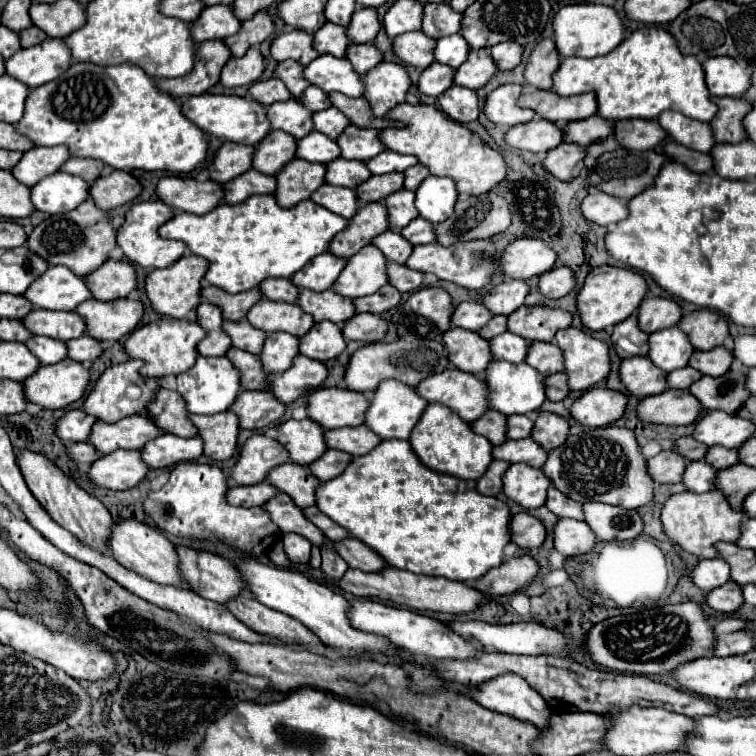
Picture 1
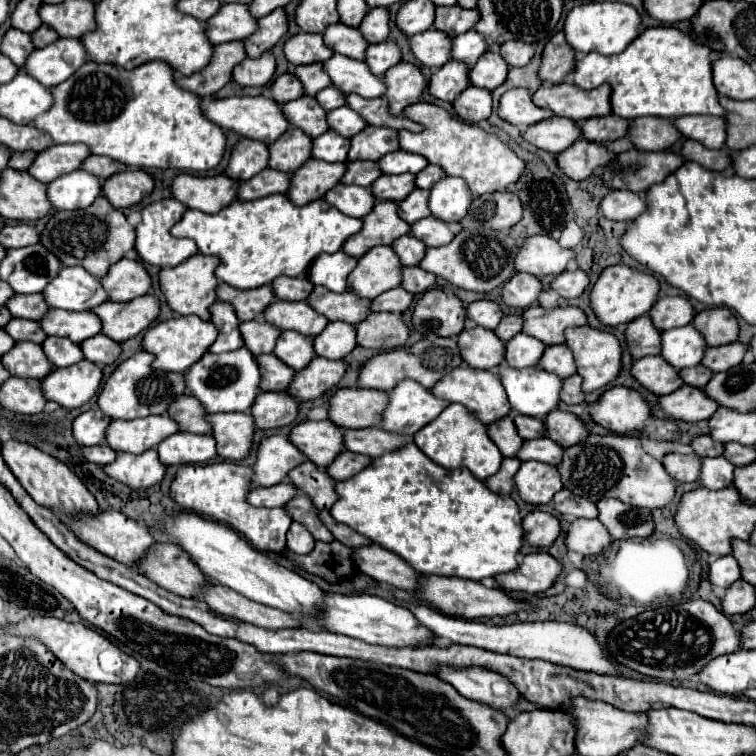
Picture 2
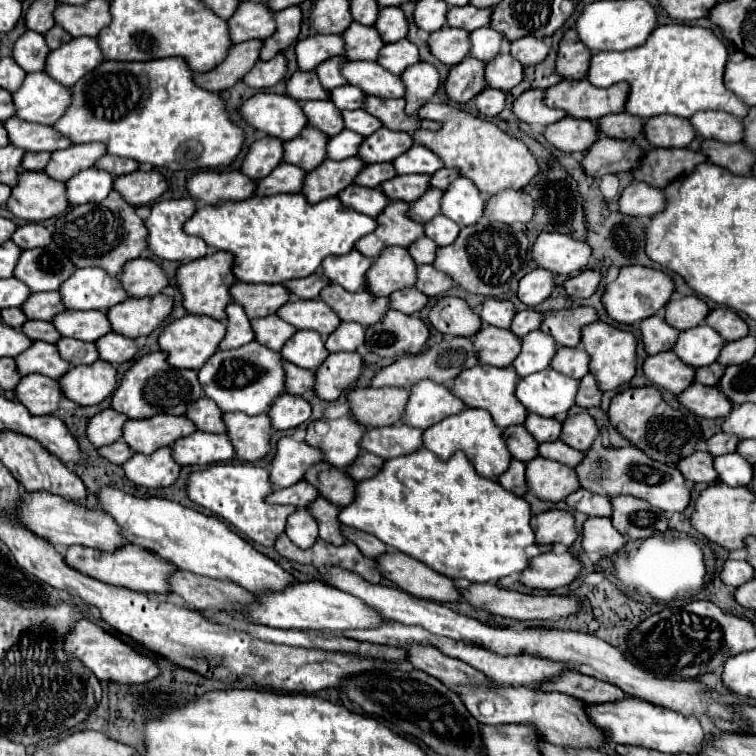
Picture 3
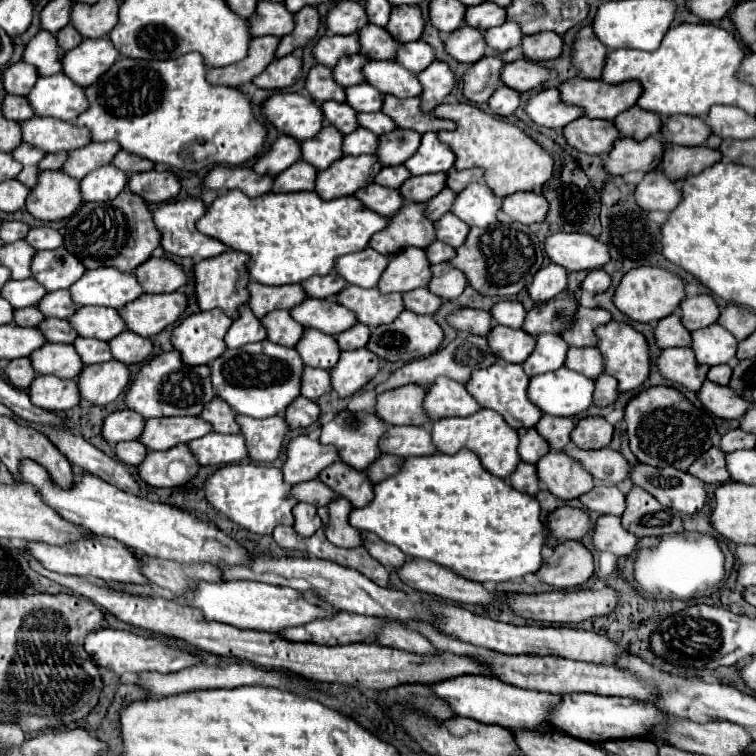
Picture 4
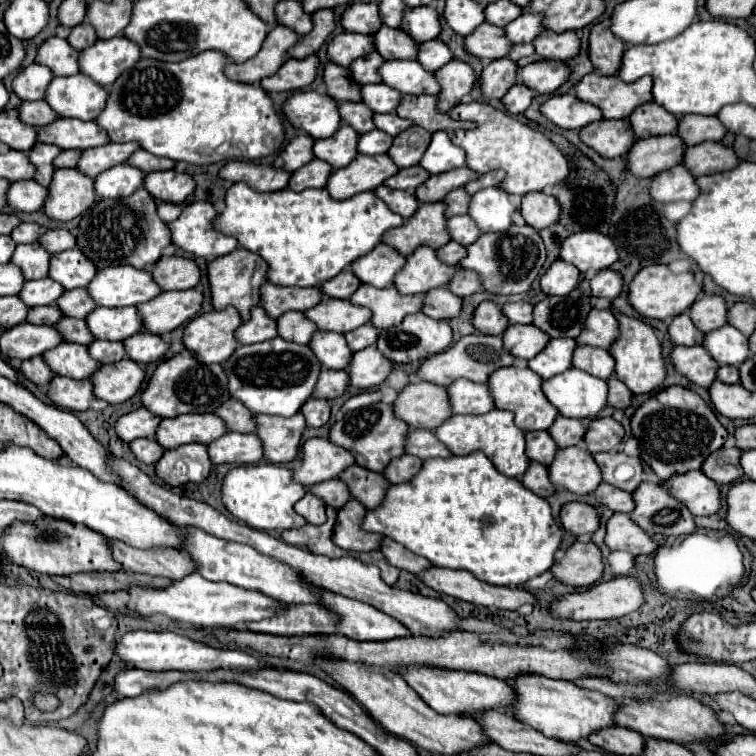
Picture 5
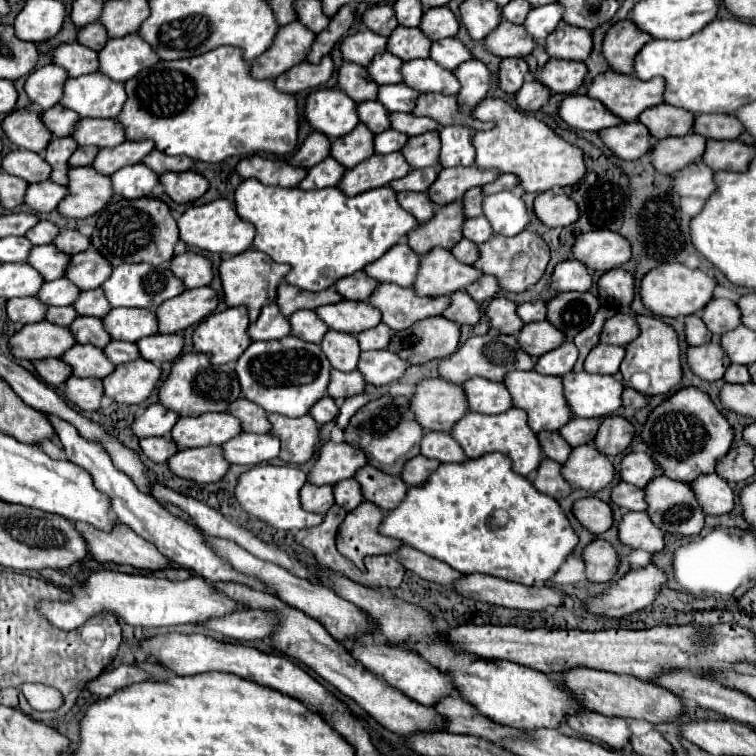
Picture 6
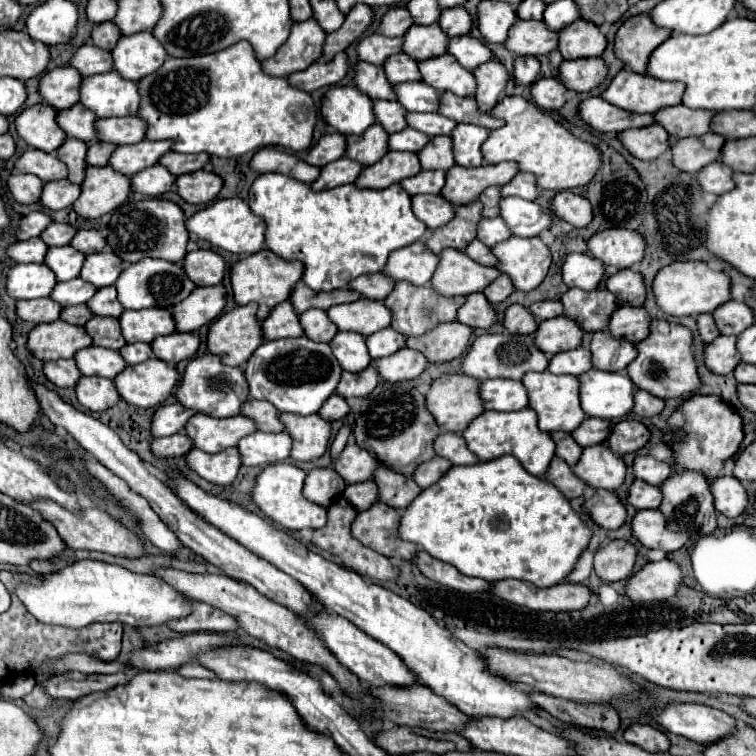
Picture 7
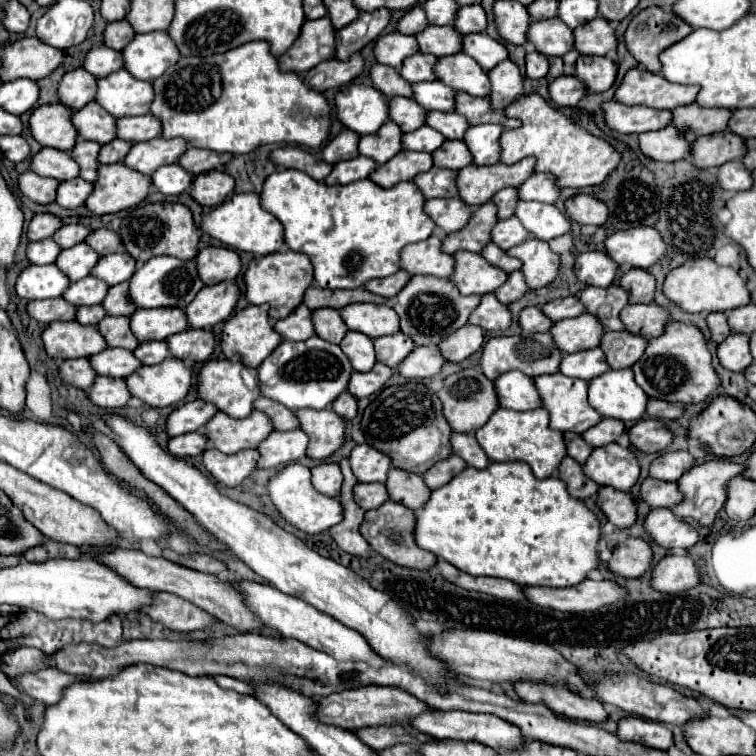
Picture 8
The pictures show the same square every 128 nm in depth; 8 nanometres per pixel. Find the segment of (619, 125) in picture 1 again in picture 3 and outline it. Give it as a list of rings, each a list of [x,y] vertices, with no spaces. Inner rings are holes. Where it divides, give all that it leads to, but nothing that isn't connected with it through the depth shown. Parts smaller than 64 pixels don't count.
[[[680,116],[648,118],[642,132],[654,148],[686,148],[696,134],[688,120],[680,120]]]

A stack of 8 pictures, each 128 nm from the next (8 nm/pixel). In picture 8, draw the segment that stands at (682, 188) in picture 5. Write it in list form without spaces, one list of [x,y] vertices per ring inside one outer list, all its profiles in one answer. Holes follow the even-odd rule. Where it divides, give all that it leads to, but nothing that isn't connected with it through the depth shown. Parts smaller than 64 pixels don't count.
[[[740,160],[722,164],[722,166],[716,170],[716,180],[718,180],[718,186],[720,186],[720,188],[730,190],[730,192],[740,192],[740,190],[752,186],[750,172],[744,168],[744,164],[742,164]]]

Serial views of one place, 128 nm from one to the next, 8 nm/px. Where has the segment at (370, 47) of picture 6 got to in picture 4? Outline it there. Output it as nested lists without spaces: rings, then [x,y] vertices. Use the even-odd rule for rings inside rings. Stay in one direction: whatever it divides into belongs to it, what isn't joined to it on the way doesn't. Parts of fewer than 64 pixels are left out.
[[[322,36],[314,48],[312,54],[316,58],[318,64],[324,64],[328,68],[332,68],[332,64],[336,64],[336,60],[340,56],[348,56],[348,54],[358,54],[358,36]]]

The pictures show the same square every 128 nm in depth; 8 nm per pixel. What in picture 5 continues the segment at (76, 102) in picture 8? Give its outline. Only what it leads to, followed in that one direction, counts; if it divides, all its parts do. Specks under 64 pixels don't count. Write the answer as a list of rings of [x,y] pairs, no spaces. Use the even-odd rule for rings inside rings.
[[[30,64],[14,76],[12,92],[20,100],[42,100],[44,88],[52,78],[54,78],[52,72],[48,72],[48,68],[44,68],[42,64]]]

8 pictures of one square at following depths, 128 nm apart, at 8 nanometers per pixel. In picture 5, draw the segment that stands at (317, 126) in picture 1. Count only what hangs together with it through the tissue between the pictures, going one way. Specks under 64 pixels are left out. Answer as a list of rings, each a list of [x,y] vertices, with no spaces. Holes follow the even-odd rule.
[[[394,112],[392,114],[374,114],[374,126],[378,128],[378,130],[382,130],[382,132],[386,132],[386,134],[390,134],[390,136],[396,136],[396,134],[400,134],[404,128],[410,128],[412,126],[412,122],[408,122],[408,120],[404,120],[404,118],[398,118]]]

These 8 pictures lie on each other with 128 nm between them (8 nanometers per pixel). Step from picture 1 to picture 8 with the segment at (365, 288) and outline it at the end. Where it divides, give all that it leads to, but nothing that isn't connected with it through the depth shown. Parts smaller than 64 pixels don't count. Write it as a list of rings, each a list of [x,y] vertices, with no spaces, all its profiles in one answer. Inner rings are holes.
[[[454,252],[452,258],[454,258],[456,268],[454,268],[450,280],[464,296],[466,294],[484,296],[488,292],[494,292],[508,278],[508,274],[504,270],[488,264],[480,254]]]

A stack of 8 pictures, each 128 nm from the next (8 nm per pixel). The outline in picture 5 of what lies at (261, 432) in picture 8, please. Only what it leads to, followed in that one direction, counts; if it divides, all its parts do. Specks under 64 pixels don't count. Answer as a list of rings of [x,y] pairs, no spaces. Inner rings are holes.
[[[182,414],[176,418],[166,418],[156,428],[156,442],[162,448],[178,448],[182,444],[200,442],[208,444],[220,438],[224,432],[224,422],[214,414]]]

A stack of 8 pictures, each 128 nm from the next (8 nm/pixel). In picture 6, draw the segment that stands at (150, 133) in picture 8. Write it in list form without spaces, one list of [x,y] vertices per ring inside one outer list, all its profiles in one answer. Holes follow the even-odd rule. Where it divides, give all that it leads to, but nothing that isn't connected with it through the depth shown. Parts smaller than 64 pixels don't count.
[[[80,118],[70,134],[70,138],[76,140],[80,146],[118,146],[124,142],[124,128],[120,124],[114,124],[114,120],[92,120],[92,118]]]

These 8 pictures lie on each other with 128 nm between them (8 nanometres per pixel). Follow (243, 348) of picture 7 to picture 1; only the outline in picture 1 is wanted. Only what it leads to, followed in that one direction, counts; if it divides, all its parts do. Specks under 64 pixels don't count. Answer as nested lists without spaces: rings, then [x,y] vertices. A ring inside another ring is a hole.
[[[162,318],[158,322],[150,322],[144,326],[138,326],[124,342],[126,354],[134,360],[142,360],[144,366],[140,368],[140,374],[146,378],[160,378],[168,374],[182,374],[192,368],[196,362],[196,344],[200,338],[204,338],[206,332],[196,324],[188,320],[172,320],[172,318]]]

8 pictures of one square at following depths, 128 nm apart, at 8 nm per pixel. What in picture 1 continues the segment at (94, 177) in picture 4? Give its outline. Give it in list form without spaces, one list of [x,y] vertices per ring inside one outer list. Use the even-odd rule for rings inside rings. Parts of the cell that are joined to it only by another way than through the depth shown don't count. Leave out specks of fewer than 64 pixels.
[[[56,172],[32,186],[32,204],[46,214],[70,212],[88,198],[90,184],[78,176]]]

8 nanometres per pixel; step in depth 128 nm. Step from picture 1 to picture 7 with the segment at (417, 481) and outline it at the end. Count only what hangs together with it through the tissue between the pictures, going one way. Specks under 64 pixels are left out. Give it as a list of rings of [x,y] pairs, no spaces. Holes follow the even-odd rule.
[[[508,454],[472,466],[452,466],[404,510],[398,534],[466,576],[490,582],[518,578],[538,588],[564,582],[592,536],[556,488],[528,474]]]

